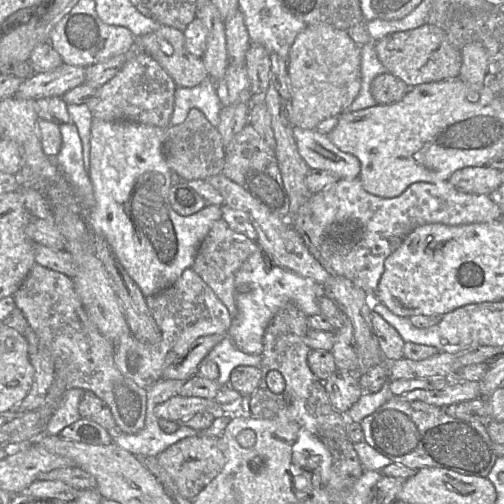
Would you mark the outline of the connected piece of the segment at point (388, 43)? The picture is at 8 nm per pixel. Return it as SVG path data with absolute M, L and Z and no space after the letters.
M432 24L389 34L376 41L375 50L387 72L410 88L457 78L462 65L461 50L451 43L445 29Z

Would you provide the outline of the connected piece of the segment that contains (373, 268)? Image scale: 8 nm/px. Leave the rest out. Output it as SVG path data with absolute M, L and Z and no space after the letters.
M339 179L319 191L287 220L303 238L310 253L330 275L344 276L366 293L374 293L384 272L385 260L395 252L404 239L416 228L426 224L457 226L499 220L499 206L487 195L468 194L454 188L449 181L415 182L397 197L382 198L368 193L360 179Z

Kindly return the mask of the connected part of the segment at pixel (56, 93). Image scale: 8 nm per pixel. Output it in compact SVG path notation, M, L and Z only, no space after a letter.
M62 63L51 71L38 72L24 80L14 96L19 99L33 100L62 97L68 91L82 85L85 81L85 74L85 67Z

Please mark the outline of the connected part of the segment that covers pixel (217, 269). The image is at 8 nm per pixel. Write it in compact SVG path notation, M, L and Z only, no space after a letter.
M220 218L216 220L207 236L201 242L194 262L193 270L213 289L216 295L227 307L231 317L237 314L234 297L234 281L242 264L258 249L256 242L230 228L227 222Z

